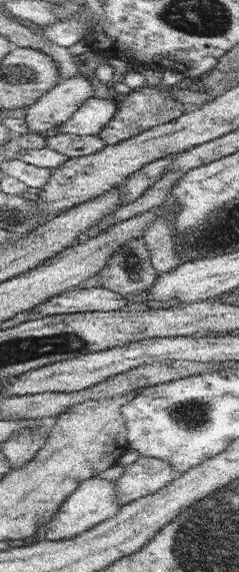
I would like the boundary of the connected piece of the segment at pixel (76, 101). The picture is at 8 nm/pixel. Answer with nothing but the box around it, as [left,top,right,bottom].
[26,75,96,133]

